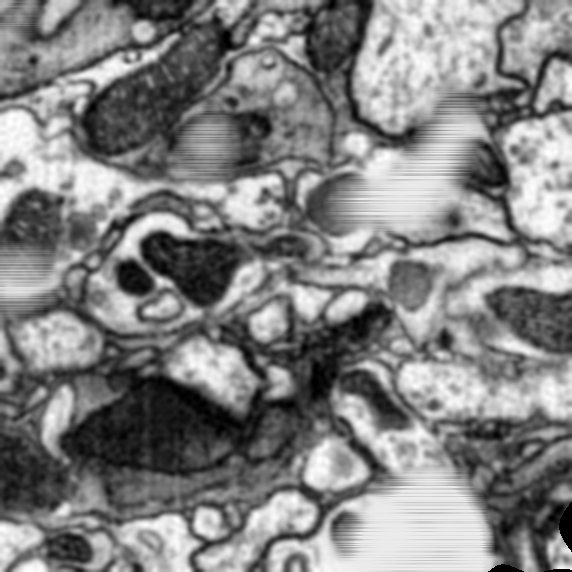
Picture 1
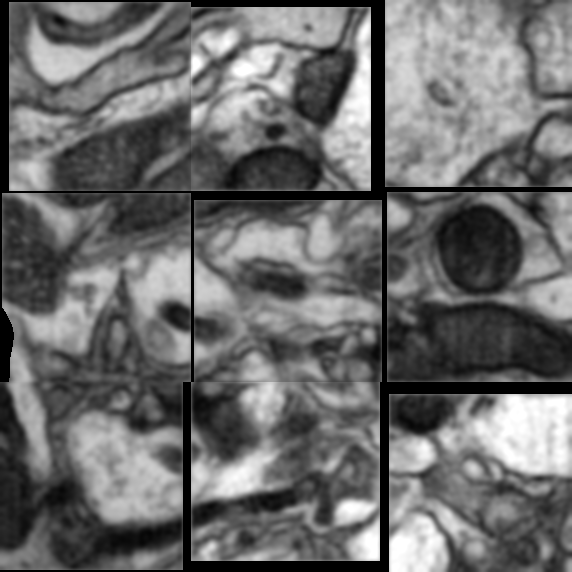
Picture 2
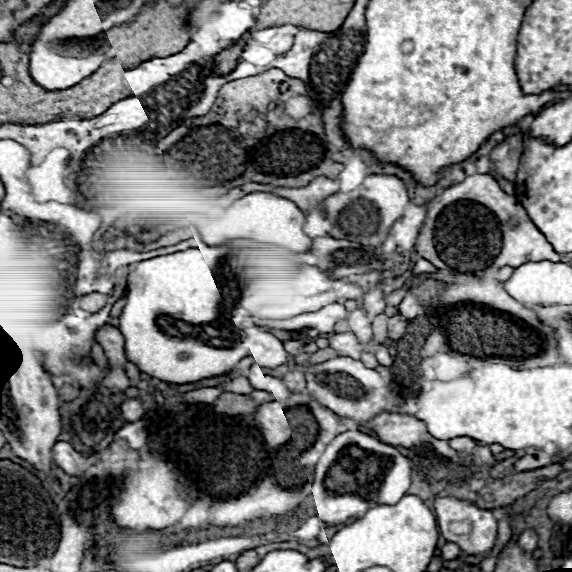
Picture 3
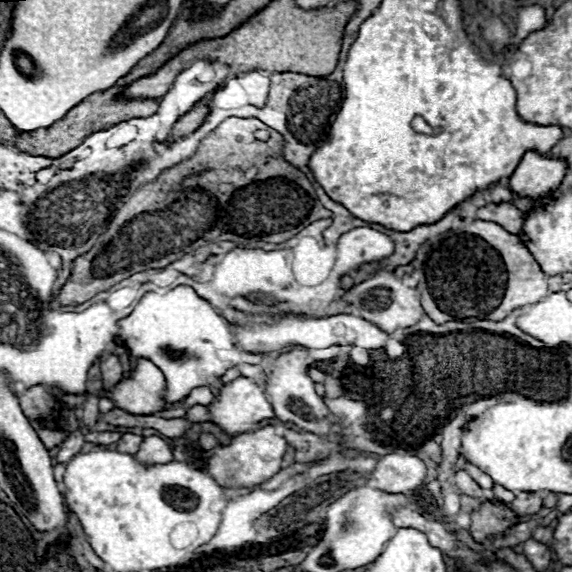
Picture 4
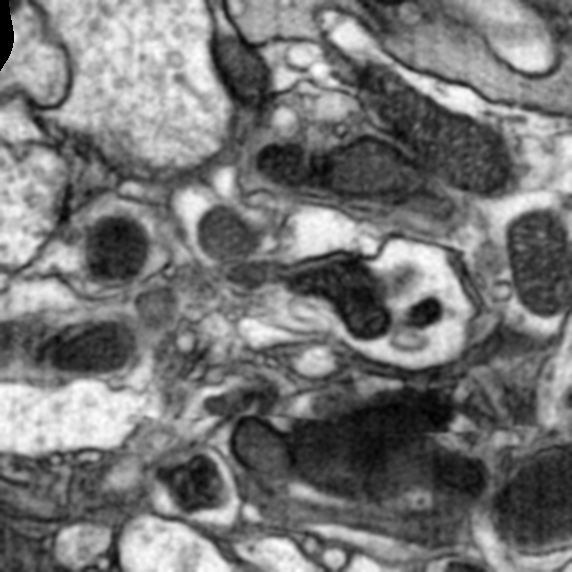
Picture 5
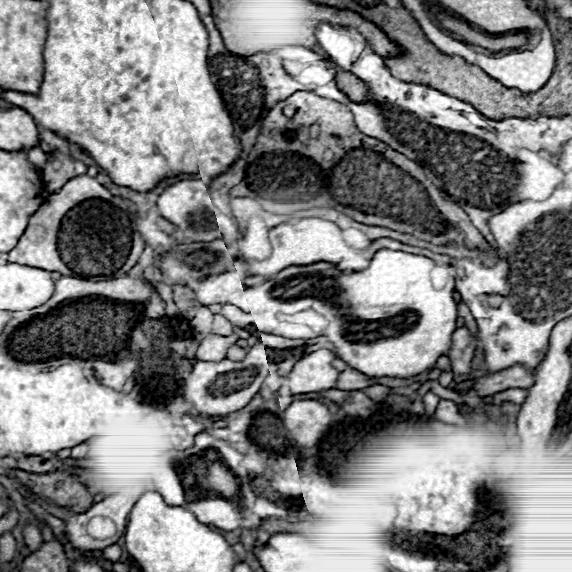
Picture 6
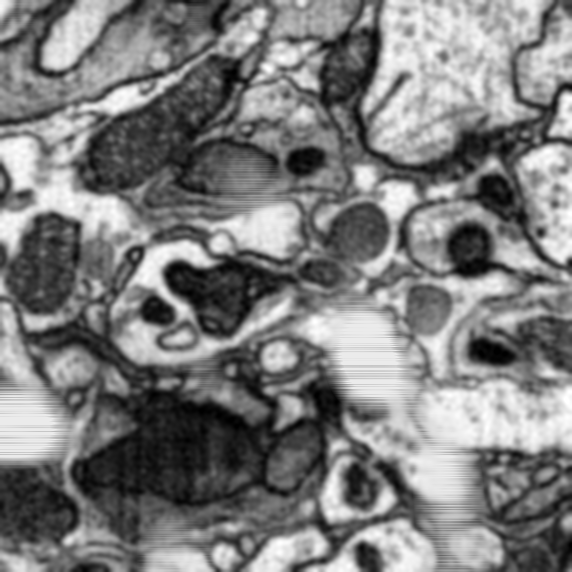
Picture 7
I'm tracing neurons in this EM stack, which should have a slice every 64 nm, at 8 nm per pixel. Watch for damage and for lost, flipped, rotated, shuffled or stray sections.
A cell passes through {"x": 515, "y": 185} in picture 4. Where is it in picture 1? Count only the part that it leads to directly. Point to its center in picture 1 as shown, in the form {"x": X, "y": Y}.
{"x": 569, "y": 85}

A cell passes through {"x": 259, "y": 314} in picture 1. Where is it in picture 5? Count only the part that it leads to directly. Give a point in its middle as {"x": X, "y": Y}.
{"x": 316, "y": 361}

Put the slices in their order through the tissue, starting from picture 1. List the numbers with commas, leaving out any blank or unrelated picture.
1, 7, 5, 3, 6, 2, 4

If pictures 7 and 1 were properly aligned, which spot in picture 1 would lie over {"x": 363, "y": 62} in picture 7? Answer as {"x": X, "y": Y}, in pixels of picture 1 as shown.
{"x": 348, "y": 35}

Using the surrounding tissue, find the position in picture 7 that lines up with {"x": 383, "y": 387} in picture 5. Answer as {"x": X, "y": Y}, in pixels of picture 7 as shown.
{"x": 203, "y": 386}

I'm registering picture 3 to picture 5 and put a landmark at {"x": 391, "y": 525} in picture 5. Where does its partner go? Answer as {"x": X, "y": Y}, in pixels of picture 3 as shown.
{"x": 170, "y": 539}

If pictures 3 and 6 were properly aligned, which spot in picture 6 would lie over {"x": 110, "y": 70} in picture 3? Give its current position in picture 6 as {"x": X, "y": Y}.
{"x": 469, "y": 67}

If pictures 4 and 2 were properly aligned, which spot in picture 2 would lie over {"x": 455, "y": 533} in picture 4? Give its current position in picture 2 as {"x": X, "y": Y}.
{"x": 464, "y": 517}

